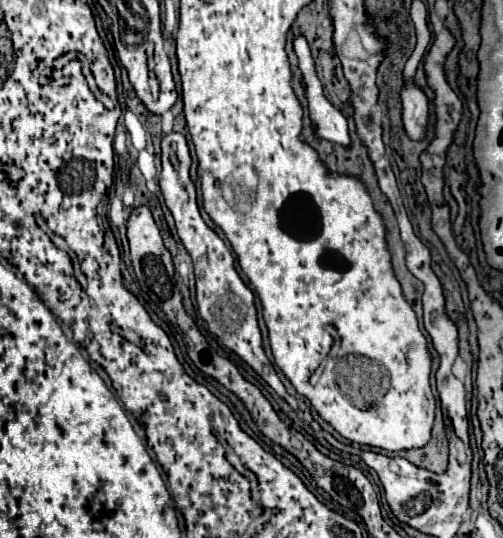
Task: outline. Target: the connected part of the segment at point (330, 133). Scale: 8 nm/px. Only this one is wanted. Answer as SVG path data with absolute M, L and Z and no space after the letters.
M299 35L293 41L293 49L299 61L299 69L301 69L301 83L305 89L305 97L307 97L307 109L309 109L309 117L313 123L313 131L315 137L319 139L327 139L333 143L347 146L351 143L347 119L336 109L323 95L323 87L321 81L317 77L313 59L311 59L311 51L307 49L305 37Z

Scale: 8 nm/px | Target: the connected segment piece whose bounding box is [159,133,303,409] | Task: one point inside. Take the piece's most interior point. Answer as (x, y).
(226, 304)

